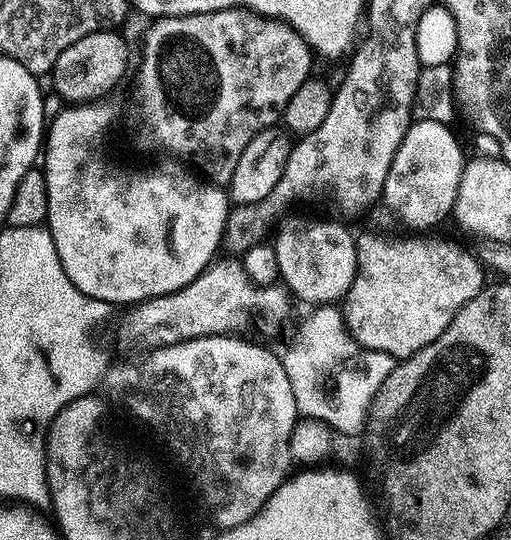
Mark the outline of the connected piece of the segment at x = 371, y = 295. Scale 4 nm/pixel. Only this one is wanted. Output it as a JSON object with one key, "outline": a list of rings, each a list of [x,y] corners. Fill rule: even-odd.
{"outline":[[[365,232],[356,237],[357,273],[349,292],[343,297],[345,326],[364,348],[385,352],[394,358],[413,356],[423,346],[435,342],[455,318],[457,311],[475,294],[486,287],[487,275],[482,261],[453,240],[440,240],[437,234],[405,234],[409,236],[380,236]]]}

